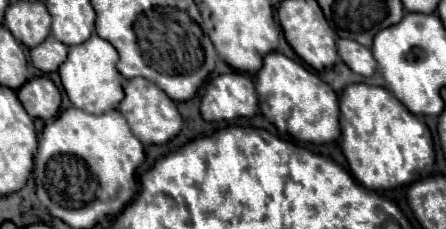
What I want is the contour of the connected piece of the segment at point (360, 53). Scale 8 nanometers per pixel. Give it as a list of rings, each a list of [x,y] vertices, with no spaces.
[[[339,38],[337,40],[337,52],[341,56],[341,60],[355,72],[361,76],[371,76],[375,72],[375,56],[371,54],[369,48],[357,44],[355,40],[345,40]]]

